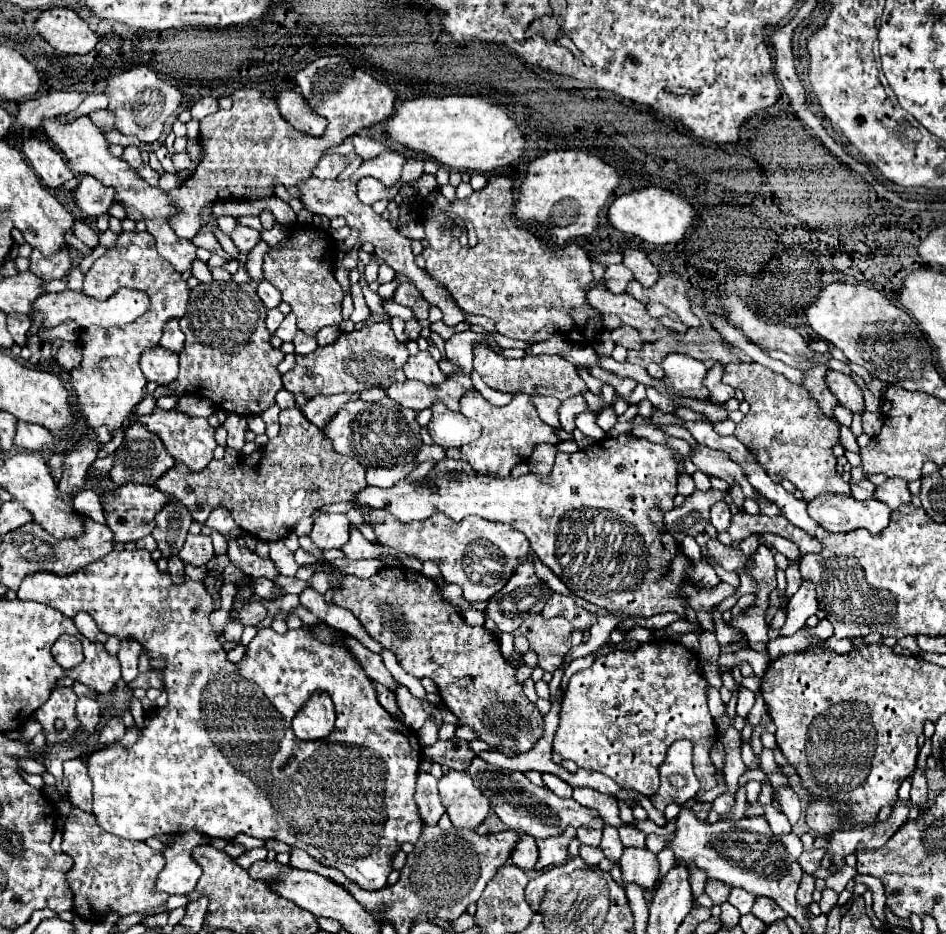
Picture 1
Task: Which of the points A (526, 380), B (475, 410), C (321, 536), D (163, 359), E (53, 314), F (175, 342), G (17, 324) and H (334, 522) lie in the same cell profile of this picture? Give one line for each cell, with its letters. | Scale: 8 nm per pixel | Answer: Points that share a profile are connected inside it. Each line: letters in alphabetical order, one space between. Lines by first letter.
A
B
C H
D
E
F
G

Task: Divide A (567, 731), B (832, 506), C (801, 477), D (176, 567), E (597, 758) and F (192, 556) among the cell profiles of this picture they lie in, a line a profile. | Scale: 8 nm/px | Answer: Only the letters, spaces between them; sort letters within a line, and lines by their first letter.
A E
B
C
D
F

